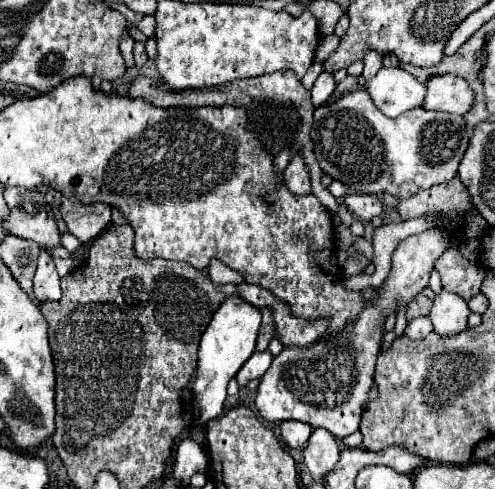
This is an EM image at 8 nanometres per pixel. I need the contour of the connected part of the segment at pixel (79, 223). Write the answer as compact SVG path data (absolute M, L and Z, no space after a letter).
M64 199L60 211L70 233L76 235L82 243L96 239L108 227L112 217L112 207L106 203L84 205L74 199Z

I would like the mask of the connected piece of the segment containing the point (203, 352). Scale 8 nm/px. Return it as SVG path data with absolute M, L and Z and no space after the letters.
M236 295L226 299L220 305L218 313L214 313L214 317L212 317L210 325L206 327L206 331L202 335L202 341L200 341L198 371L196 371L196 381L192 383L196 423L206 425L210 419L214 419L222 413L228 381L240 371L240 367L254 353L260 325L262 325L260 309L256 309L254 305L248 305L246 301L242 301Z

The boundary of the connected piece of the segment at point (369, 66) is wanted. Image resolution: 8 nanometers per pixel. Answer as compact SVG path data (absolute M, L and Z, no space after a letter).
M368 49L364 53L364 71L362 71L362 75L366 79L370 79L370 77L374 77L378 73L380 67L382 67L382 55L376 53L376 51L372 51L372 49Z

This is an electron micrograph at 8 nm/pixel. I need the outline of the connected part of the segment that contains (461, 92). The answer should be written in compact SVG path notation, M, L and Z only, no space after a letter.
M436 75L426 81L424 109L464 115L472 107L472 89L462 77Z

